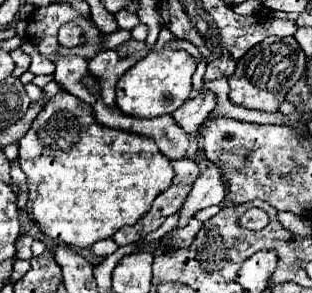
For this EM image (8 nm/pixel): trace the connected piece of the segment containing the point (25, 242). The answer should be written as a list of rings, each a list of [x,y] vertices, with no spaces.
[[[21,235],[19,239],[17,239],[17,259],[31,259],[33,255],[31,255],[31,243],[33,243],[33,239],[29,237],[29,235]]]

